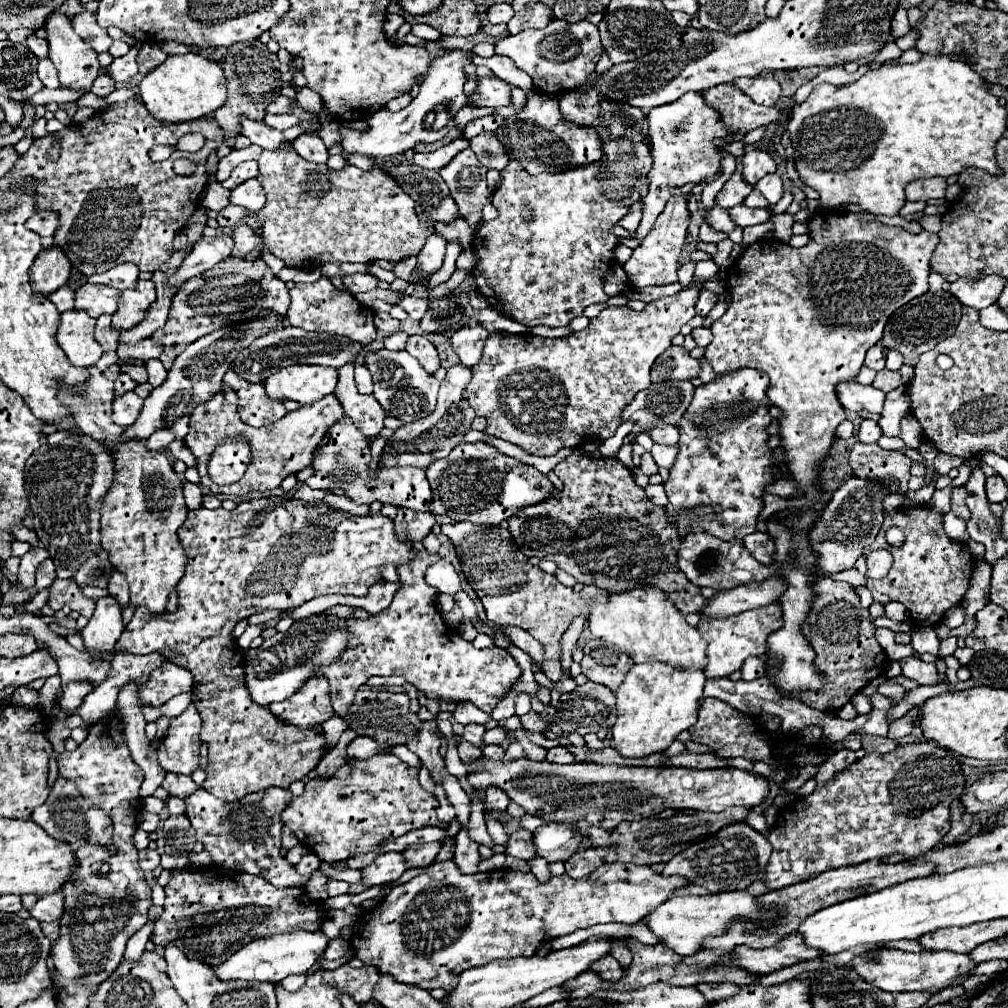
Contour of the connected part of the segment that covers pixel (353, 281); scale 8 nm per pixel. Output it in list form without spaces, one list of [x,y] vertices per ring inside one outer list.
[[[355,273],[349,277],[343,277],[343,285],[351,291],[351,293],[359,293],[359,291],[371,291],[377,287],[377,277],[371,273]]]

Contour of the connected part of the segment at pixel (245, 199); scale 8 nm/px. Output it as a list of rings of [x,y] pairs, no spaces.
[[[247,179],[245,183],[231,189],[229,203],[241,205],[249,211],[259,211],[265,205],[265,191],[261,191],[261,183],[257,183],[257,179]]]

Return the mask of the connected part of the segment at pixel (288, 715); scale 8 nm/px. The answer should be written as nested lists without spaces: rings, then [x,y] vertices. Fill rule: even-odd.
[[[313,675],[295,695],[285,701],[271,703],[269,709],[283,723],[295,725],[299,729],[309,729],[313,723],[323,723],[333,717],[333,707],[329,703],[329,683],[321,675]]]

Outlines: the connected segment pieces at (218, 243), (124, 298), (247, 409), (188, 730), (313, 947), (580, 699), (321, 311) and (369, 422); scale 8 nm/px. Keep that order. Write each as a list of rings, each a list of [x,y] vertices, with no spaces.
[[[229,235],[201,237],[185,255],[181,267],[167,279],[167,287],[181,289],[185,281],[203,275],[215,263],[219,263],[221,259],[227,259],[231,255],[231,247],[233,247],[233,239]]]
[[[137,279],[135,289],[121,291],[117,299],[117,311],[113,313],[113,325],[123,331],[131,329],[143,319],[147,307],[155,301],[155,287],[153,281]]]
[[[229,369],[223,377],[223,381],[237,391],[239,397],[239,415],[241,421],[251,427],[261,427],[265,423],[273,423],[273,419],[279,419],[279,415],[285,415],[285,407],[279,399],[271,399],[265,393],[265,387],[259,383],[249,383],[247,379],[239,377],[233,369]]]
[[[191,703],[179,717],[169,723],[167,735],[159,741],[157,759],[165,771],[191,775],[199,769],[199,731],[201,717],[197,707]]]
[[[293,931],[293,933],[281,933],[273,937],[263,937],[247,943],[237,953],[233,953],[227,961],[221,965],[215,965],[213,971],[217,979],[221,981],[259,981],[269,983],[281,983],[287,975],[292,973],[307,973],[309,967],[315,963],[315,957],[323,955],[327,949],[329,939],[323,935],[323,931]]]
[[[593,681],[577,687],[567,699],[561,699],[555,709],[557,711],[545,729],[549,731],[551,725],[557,725],[565,735],[577,731],[583,737],[587,733],[597,733],[599,729],[611,729],[617,717],[611,689]]]
[[[321,277],[315,283],[297,283],[291,289],[291,307],[287,311],[287,321],[289,325],[301,327],[305,331],[327,331],[363,345],[369,345],[377,337],[377,327],[373,325],[373,311],[357,303],[351,293],[335,289],[329,277]]]
[[[347,363],[337,369],[339,380],[335,395],[343,405],[347,417],[353,419],[355,427],[367,435],[377,437],[383,429],[383,407],[375,397],[367,397],[357,393],[354,379],[354,363]]]

